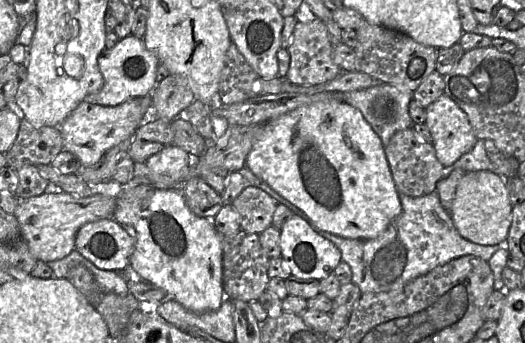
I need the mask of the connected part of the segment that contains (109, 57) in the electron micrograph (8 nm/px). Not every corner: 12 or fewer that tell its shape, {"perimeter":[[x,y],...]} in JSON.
{"perimeter":[[133,34],[97,58],[102,89],[84,101],[117,106],[155,89],[159,60]]}

